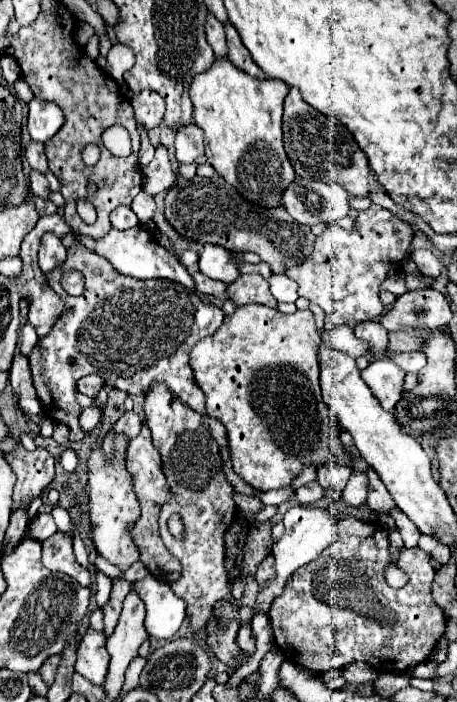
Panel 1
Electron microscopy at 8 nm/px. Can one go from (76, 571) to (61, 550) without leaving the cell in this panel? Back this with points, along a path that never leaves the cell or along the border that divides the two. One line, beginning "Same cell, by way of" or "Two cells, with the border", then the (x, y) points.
Same cell, by way of (62, 565)

